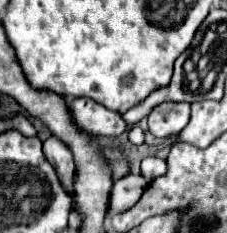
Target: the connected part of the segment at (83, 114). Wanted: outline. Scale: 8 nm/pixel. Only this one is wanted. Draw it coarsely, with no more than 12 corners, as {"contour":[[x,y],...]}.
{"contour":[[79,97],[69,109],[79,127],[117,137],[129,129],[121,113]]}

